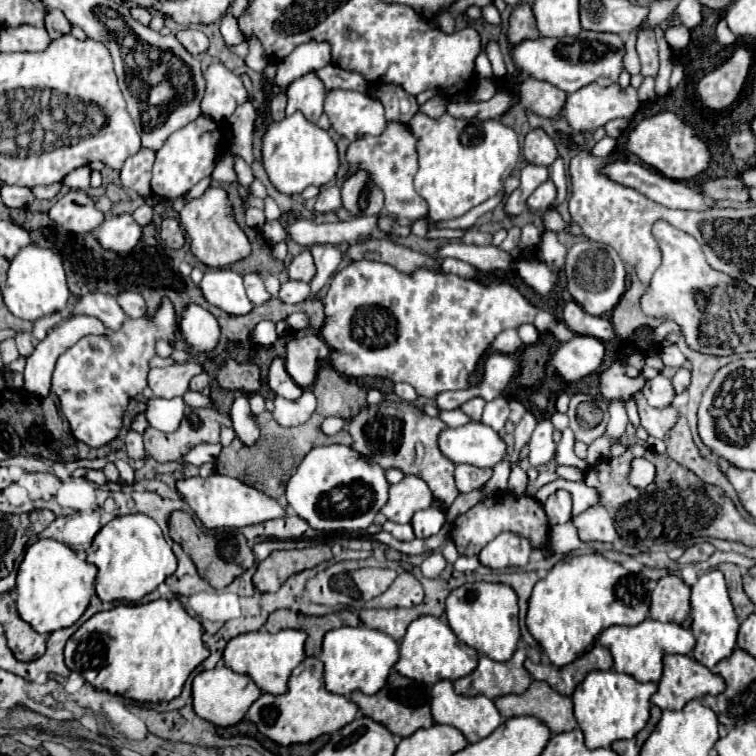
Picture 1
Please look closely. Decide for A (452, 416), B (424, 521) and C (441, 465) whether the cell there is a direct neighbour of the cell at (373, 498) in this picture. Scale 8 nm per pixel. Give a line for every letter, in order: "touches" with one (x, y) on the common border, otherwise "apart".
A: apart
B: apart
C: touches (366, 458)

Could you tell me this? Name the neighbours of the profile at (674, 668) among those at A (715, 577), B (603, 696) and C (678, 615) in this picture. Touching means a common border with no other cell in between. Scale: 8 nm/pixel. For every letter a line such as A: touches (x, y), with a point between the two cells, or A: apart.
A: touches (700, 663)
B: touches (653, 693)
C: apart

